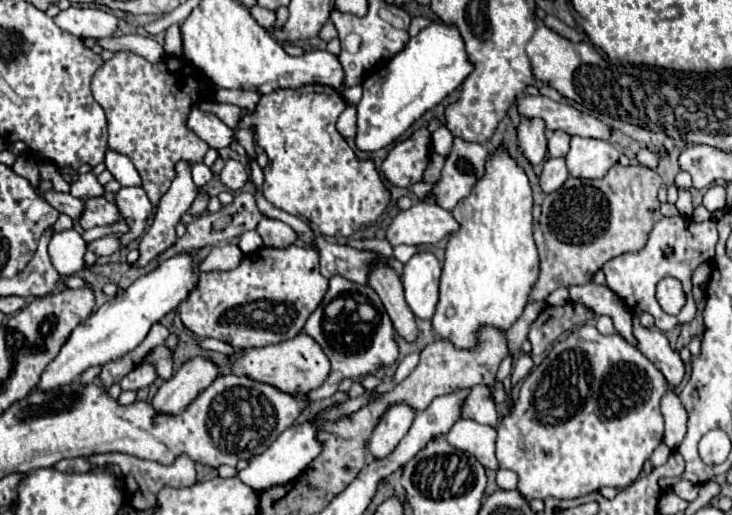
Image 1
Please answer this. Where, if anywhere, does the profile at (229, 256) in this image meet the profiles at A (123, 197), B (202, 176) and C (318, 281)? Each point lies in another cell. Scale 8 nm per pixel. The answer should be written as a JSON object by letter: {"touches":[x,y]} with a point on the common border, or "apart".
{"A":"apart","B":"apart","C":{"touches":[222,270]}}

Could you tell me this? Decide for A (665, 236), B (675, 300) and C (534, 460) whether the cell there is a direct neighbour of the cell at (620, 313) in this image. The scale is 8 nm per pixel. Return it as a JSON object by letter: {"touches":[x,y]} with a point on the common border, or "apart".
{"A":{"touches":[620,297]},"B":"apart","C":{"touches":[625,339]}}

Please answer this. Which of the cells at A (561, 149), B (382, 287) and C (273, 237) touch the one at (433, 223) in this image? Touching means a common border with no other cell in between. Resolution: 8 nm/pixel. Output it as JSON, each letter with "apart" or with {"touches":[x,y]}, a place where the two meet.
{"A":"apart","B":"apart","C":"apart"}

